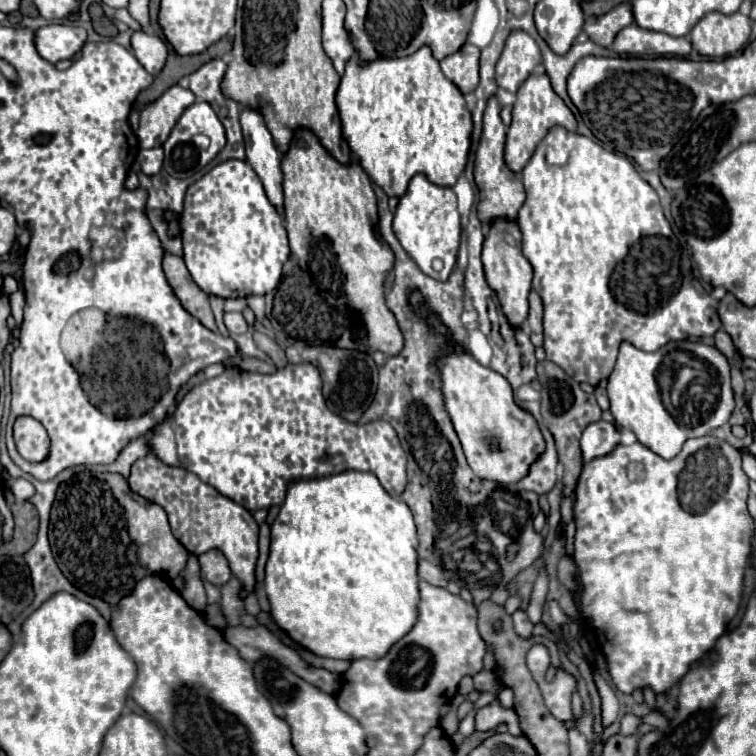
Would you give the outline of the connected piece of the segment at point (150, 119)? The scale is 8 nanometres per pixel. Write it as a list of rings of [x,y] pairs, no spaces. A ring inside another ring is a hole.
[[[177,84],[177,86],[171,86],[167,92],[163,92],[161,98],[147,104],[141,110],[141,120],[137,130],[139,146],[141,148],[161,146],[167,140],[179,116],[183,114],[183,110],[193,102],[195,102],[195,96],[191,94],[191,90],[185,90]]]

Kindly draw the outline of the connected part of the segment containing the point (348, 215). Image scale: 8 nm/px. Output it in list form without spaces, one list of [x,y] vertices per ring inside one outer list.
[[[297,128],[293,134],[293,140],[289,144],[289,150],[283,154],[281,158],[281,170],[283,170],[283,196],[285,196],[285,204],[283,204],[283,216],[285,216],[285,228],[289,232],[289,246],[291,246],[291,256],[289,262],[283,268],[283,280],[275,292],[275,300],[273,300],[273,318],[283,326],[283,330],[287,332],[289,338],[293,340],[301,340],[307,346],[339,346],[339,348],[349,348],[349,350],[361,350],[361,352],[375,352],[381,350],[383,354],[391,356],[391,354],[399,354],[399,350],[403,348],[403,336],[401,330],[395,322],[395,316],[387,310],[385,306],[385,292],[383,292],[383,280],[389,274],[389,270],[393,268],[393,254],[389,244],[383,240],[383,236],[379,232],[375,232],[375,224],[377,224],[377,200],[375,200],[375,192],[371,188],[371,180],[367,176],[367,172],[361,168],[359,160],[355,156],[351,156],[349,164],[341,164],[339,160],[335,160],[327,148],[319,142],[319,138],[307,130],[307,128]]]

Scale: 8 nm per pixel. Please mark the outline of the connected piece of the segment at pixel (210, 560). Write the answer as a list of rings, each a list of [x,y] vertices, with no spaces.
[[[209,550],[205,554],[199,556],[199,562],[201,562],[201,572],[203,576],[215,584],[217,588],[221,588],[223,584],[229,582],[231,578],[231,570],[229,570],[229,564],[227,564],[227,558],[219,552],[219,550]]]

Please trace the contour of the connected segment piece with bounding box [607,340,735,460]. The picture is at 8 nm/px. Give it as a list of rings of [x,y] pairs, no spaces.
[[[689,340],[683,342],[683,350],[691,352],[691,356],[695,356],[697,360],[701,360],[701,362],[705,362],[709,366],[717,366],[717,372],[719,372],[717,380],[719,380],[721,390],[715,396],[713,404],[701,402],[699,408],[695,408],[695,412],[689,414],[689,410],[675,410],[675,416],[673,416],[663,406],[661,390],[659,390],[659,382],[657,382],[657,372],[659,372],[659,366],[661,366],[661,352],[643,352],[643,350],[635,348],[635,346],[631,346],[629,342],[621,344],[615,370],[611,372],[609,384],[607,384],[611,414],[613,414],[615,422],[623,430],[631,430],[643,446],[647,446],[649,450],[653,450],[655,454],[659,454],[665,460],[675,458],[689,438],[707,436],[711,430],[725,424],[725,410],[721,412],[721,406],[727,406],[727,420],[729,420],[729,412],[735,406],[729,372],[725,368],[725,366],[729,366],[725,356],[715,346],[705,346],[701,342],[689,342]]]

